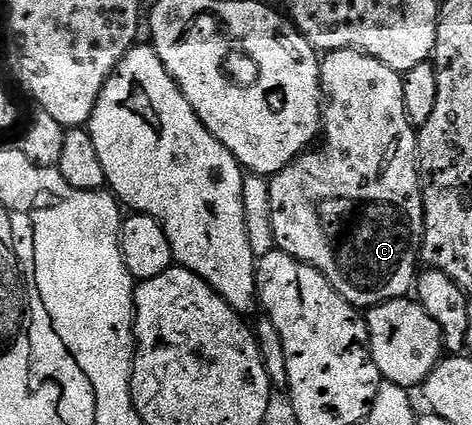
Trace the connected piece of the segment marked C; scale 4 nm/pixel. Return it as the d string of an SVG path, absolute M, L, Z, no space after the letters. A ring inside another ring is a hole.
M344 48L324 53L321 62L321 128L319 143L309 151L296 156L283 170L279 170L269 180L271 192L271 230L273 242L278 252L286 252L304 264L317 268L331 282L331 286L343 299L358 310L368 310L376 304L386 304L392 300L406 299L414 291L419 275L419 253L421 236L425 232L425 207L421 197L421 174L417 166L417 129L407 118L403 106L402 73L383 66L379 58L371 58L354 48Z

